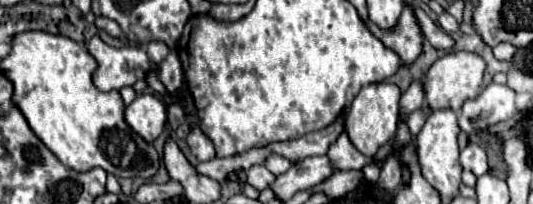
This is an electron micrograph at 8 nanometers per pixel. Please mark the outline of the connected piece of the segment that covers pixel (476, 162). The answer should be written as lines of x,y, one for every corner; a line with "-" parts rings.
468,143
462,151
460,151
460,165
468,171
472,171
474,175
484,175
488,173
488,161
486,161
486,151
480,149
474,143

